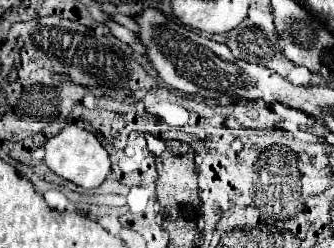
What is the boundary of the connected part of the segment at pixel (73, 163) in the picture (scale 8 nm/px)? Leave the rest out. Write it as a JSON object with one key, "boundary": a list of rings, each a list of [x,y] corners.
{"boundary":[[[69,123],[59,135],[51,137],[45,143],[45,163],[55,175],[59,175],[79,187],[85,187],[85,189],[99,187],[111,171],[111,161],[109,161],[105,147],[101,145],[101,141],[87,129],[77,127],[75,123]]]}

